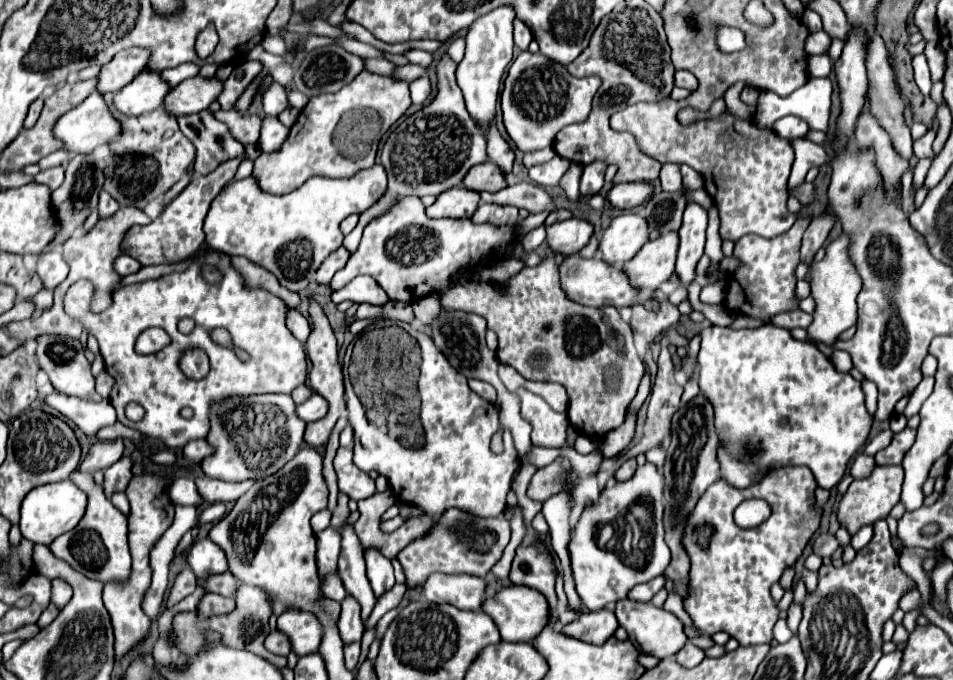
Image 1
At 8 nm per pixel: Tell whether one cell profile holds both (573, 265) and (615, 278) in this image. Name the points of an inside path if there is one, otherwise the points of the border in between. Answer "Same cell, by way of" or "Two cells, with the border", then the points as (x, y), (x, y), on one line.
Same cell, by way of (601, 284)

